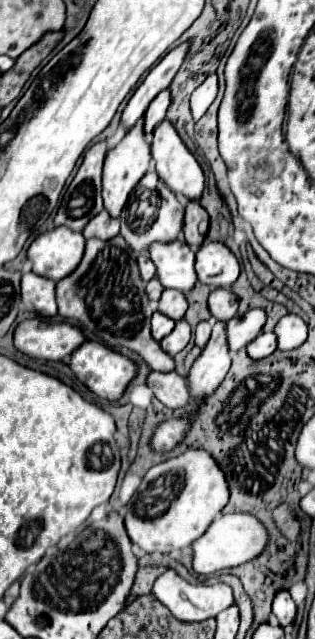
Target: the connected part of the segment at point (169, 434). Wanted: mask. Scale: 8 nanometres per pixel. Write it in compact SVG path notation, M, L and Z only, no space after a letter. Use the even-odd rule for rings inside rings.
M168 419L162 425L158 425L154 437L152 437L152 449L154 451L170 451L174 449L184 433L190 427L190 419Z

